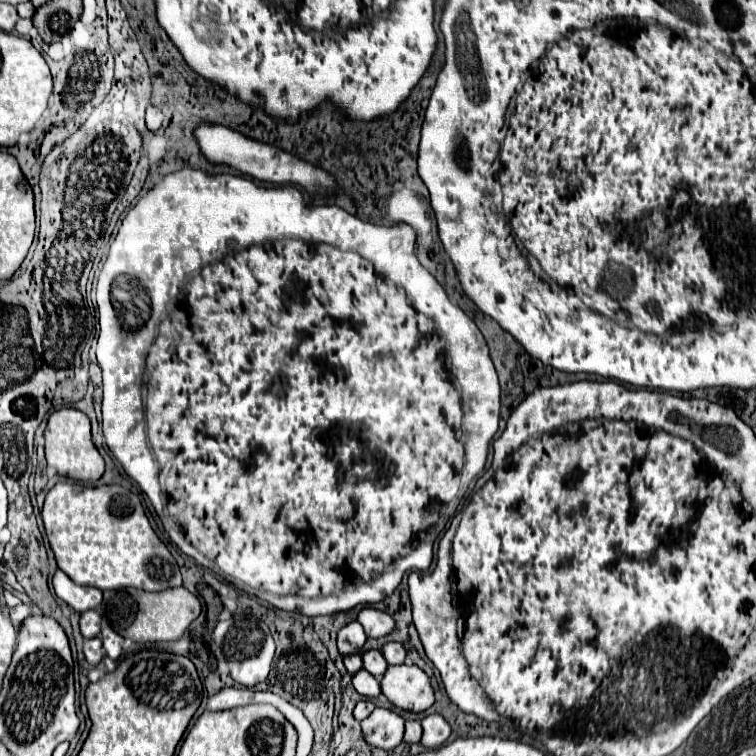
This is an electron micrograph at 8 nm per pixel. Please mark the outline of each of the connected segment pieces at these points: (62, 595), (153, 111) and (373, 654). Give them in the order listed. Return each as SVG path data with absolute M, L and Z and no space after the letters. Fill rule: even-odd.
M57 569L53 575L53 589L61 601L65 601L69 607L73 607L79 613L95 609L103 599L103 595L97 587L77 585L61 569Z
M149 105L149 107L147 107L147 117L145 117L145 121L147 121L147 127L149 127L151 131L157 131L157 129L161 127L161 123L163 123L163 113L161 113L157 107Z
M369 649L369 651L363 651L361 657L363 657L363 669L367 669L375 679L381 679L387 669L387 661L383 659L381 651Z

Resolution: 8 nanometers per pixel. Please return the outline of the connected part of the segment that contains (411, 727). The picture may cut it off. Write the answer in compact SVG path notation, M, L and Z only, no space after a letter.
M407 721L403 739L407 743L419 743L419 739L421 739L421 723L419 721Z

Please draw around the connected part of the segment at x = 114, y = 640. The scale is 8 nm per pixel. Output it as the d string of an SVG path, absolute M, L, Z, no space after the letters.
M103 627L101 629L101 639L103 639L103 647L107 651L107 655L115 661L121 655L121 647L123 647L123 637L119 633L115 633L111 627Z

